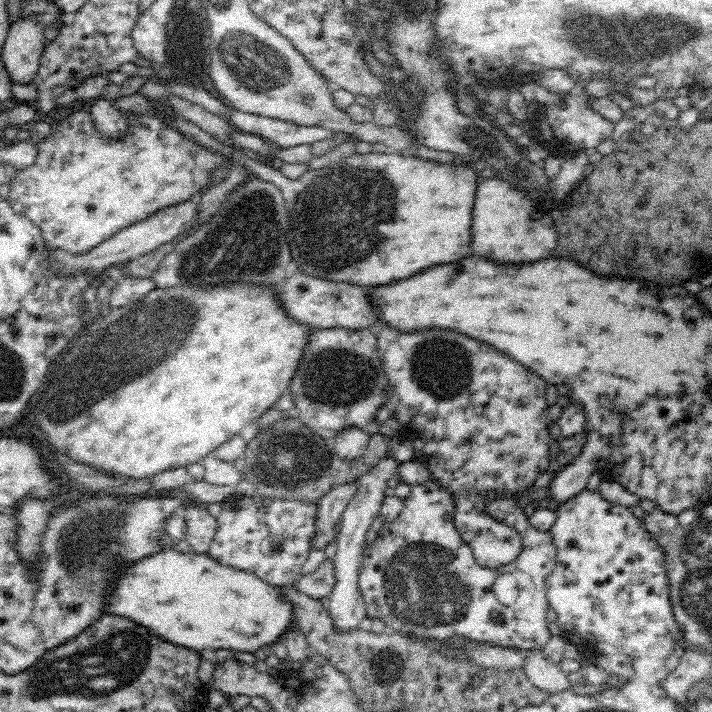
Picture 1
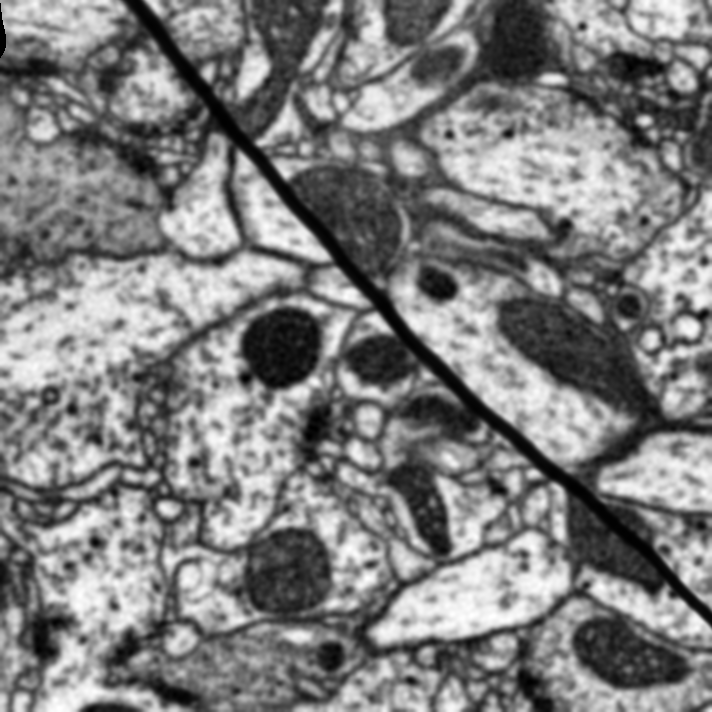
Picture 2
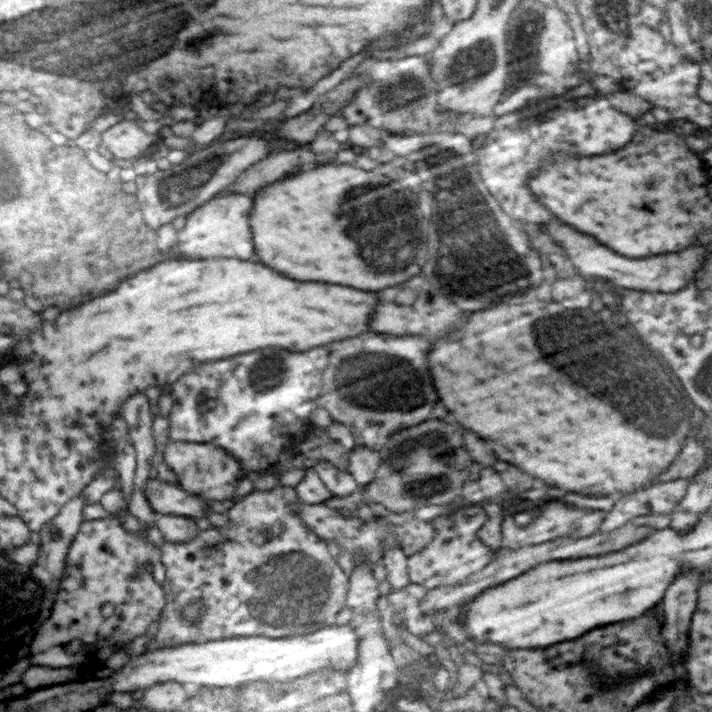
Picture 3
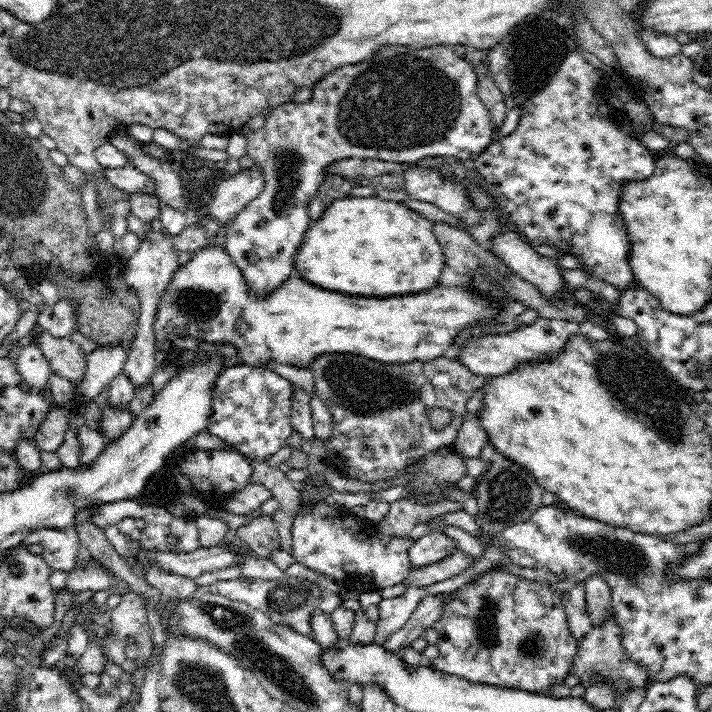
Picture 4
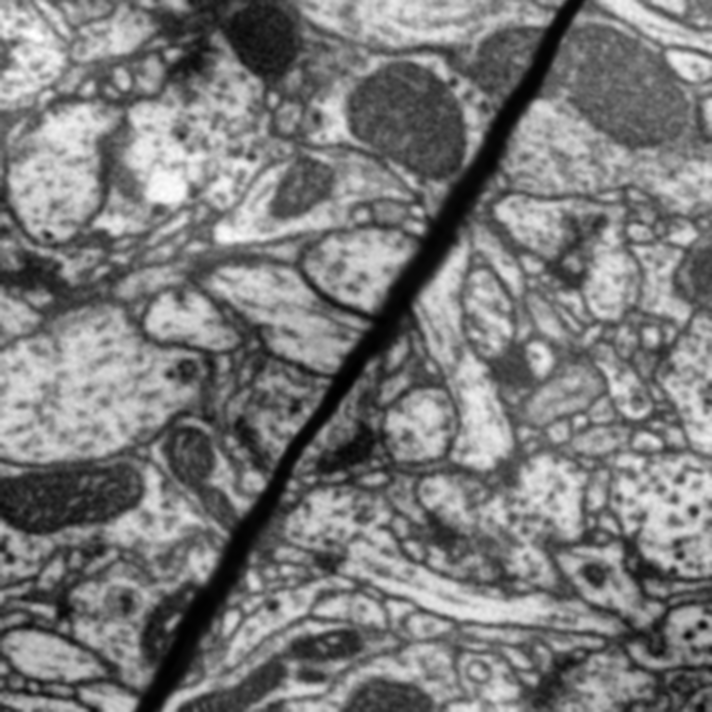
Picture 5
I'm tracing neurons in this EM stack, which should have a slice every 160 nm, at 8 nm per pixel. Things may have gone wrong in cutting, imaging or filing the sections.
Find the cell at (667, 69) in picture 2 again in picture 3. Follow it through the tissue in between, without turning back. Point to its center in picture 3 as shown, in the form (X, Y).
(678, 19)

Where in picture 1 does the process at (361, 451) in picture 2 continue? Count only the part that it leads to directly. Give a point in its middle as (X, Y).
(329, 510)

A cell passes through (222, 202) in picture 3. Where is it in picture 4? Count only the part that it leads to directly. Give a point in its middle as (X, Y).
(402, 105)

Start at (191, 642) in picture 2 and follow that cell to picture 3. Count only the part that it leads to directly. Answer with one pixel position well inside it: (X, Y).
(163, 698)

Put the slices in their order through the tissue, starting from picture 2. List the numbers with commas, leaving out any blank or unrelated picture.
2, 1, 3, 4, 5

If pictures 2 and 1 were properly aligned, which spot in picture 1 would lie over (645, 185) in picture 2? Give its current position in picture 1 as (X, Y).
(60, 179)

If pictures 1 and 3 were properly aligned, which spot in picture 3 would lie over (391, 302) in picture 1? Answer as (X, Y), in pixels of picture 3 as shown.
(320, 302)

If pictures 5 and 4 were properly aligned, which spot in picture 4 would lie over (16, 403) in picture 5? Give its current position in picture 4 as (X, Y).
(685, 490)

